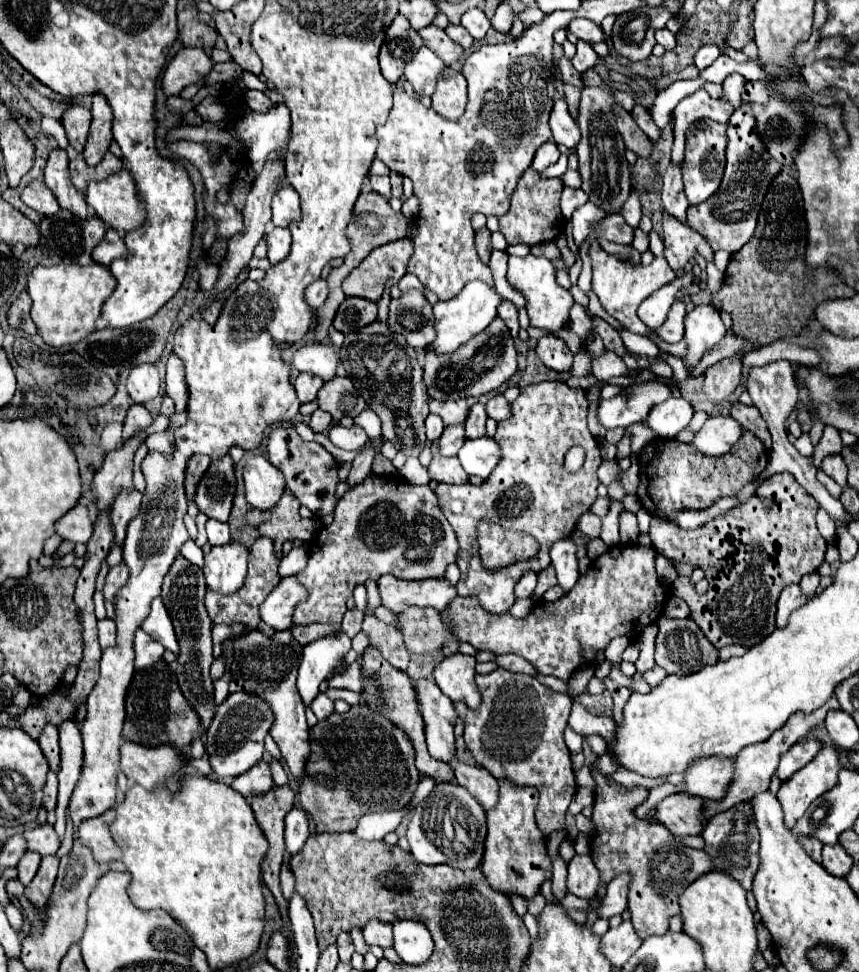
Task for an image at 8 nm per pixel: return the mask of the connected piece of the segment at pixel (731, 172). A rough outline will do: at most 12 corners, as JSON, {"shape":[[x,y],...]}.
{"shape":[[750,103],[728,121],[728,165],[688,225],[714,251],[750,241],[780,165],[760,147]]}

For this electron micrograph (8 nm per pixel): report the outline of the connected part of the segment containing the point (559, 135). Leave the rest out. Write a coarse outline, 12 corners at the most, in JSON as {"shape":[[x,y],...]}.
{"shape":[[562,97],[550,115],[550,129],[558,145],[574,149],[580,129],[568,115]]}

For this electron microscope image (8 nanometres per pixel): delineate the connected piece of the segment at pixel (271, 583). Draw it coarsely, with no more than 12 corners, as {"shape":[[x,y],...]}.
{"shape":[[272,539],[250,547],[240,591],[208,591],[214,623],[242,621],[256,629],[258,605],[280,583]]}

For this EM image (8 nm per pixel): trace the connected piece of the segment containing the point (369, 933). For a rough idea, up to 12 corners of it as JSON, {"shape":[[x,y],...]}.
{"shape":[[368,921],[362,929],[368,945],[390,947],[392,925]]}

